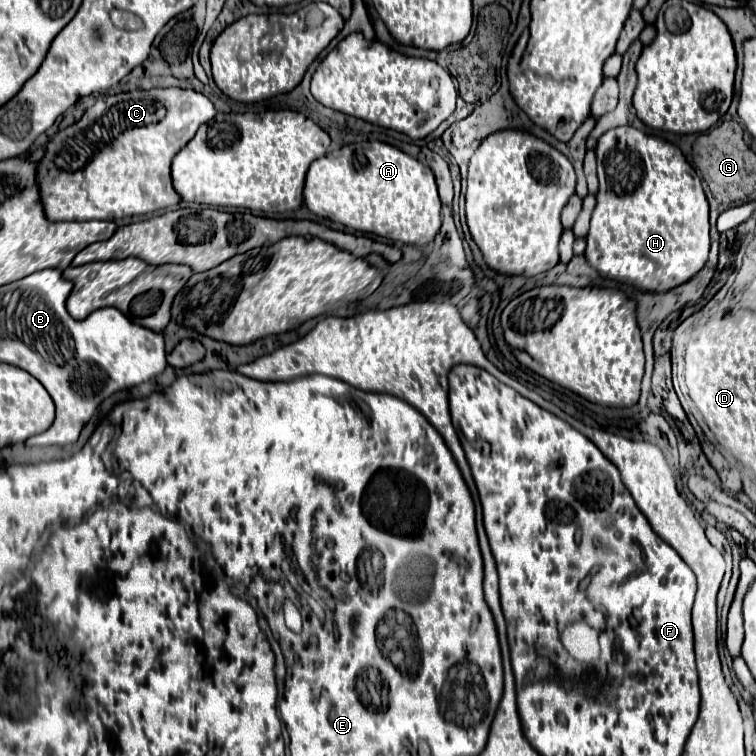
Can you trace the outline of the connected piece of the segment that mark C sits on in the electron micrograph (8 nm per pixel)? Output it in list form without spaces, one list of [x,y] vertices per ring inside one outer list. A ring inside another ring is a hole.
[[[171,87],[171,89],[129,91],[129,93],[109,95],[107,99],[99,99],[93,107],[89,107],[89,109],[85,111],[85,115],[83,115],[77,123],[61,129],[61,131],[57,131],[57,133],[53,135],[53,139],[47,143],[47,149],[45,149],[43,159],[37,163],[37,185],[39,185],[39,197],[41,197],[41,201],[43,201],[45,217],[47,217],[49,221],[91,221],[91,219],[115,221],[115,219],[121,219],[121,217],[145,215],[145,213],[153,213],[153,211],[157,211],[157,209],[165,209],[165,207],[177,205],[177,203],[179,203],[179,195],[175,193],[175,189],[173,189],[173,185],[171,185],[171,171],[169,171],[171,161],[173,161],[173,157],[181,151],[181,147],[187,145],[187,143],[193,139],[193,135],[195,135],[195,131],[199,129],[199,125],[207,123],[207,121],[213,119],[213,117],[215,117],[215,107],[213,107],[213,103],[211,103],[205,95],[201,95],[201,93],[193,91],[193,89],[175,89],[175,87]]]

